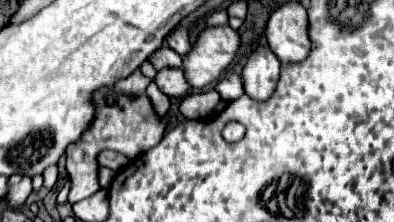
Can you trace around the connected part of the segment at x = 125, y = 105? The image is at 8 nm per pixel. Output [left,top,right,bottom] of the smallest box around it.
[66,88,166,204]

